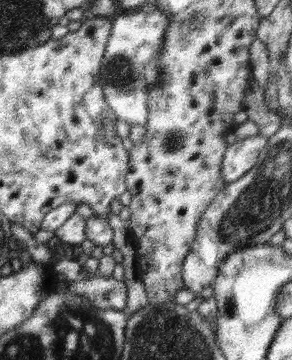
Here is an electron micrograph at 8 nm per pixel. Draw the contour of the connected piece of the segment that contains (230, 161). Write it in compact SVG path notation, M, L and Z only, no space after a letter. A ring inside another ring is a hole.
M261 134L235 141L224 152L221 163L221 176L226 184L238 181L247 171L254 167L260 150L266 145L266 137Z

